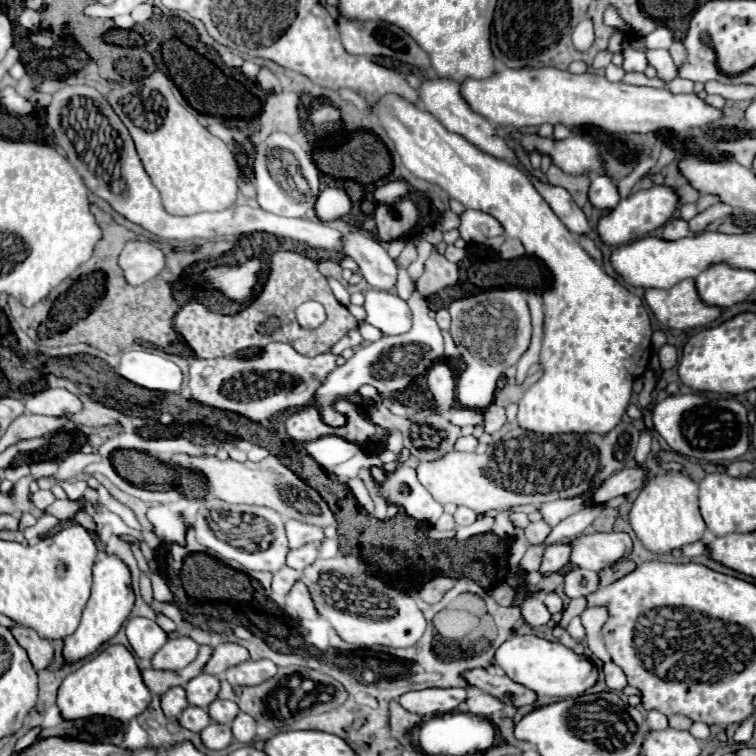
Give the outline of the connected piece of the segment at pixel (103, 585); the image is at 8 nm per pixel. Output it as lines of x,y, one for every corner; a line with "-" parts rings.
108,554
94,564
92,594
90,594
90,600
84,608
80,626
72,636
68,636
64,640
66,662
76,662
80,658
86,658
88,654
96,652
104,642
108,642
112,636
116,636
116,632
120,630
120,626
124,624
124,620
128,618
128,614
134,608
134,590
130,588
130,582
132,582
130,568
118,556

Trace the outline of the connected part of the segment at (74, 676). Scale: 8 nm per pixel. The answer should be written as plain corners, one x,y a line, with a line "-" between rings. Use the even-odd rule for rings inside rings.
108,644
96,656
88,658
78,670
68,674
58,690
58,708
66,720
86,716
114,716
118,720
132,720
142,714
152,700
140,668
132,652
122,644

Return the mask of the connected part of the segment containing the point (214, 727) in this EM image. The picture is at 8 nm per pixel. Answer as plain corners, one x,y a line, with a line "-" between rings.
212,722
208,728
204,728
200,732
200,736
202,736
204,746
210,750
222,750
222,748
230,746
234,740
230,724
218,724
218,722

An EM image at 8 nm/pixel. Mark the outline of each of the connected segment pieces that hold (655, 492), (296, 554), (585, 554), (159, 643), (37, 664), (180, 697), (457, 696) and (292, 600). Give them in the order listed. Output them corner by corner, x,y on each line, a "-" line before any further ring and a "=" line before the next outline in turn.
686,472
650,476
630,508
630,526
642,546
654,554
670,554
684,544
698,542
706,532
698,510
698,484
=
306,544
306,546
298,548
298,550
290,550
288,552
288,566
298,568
298,570
304,570
316,558
318,558
318,546
316,544
=
594,532
574,538
570,562
578,568
602,570
630,556
632,538
626,532
=
130,618
126,622
126,636
134,654
142,660
150,660
168,640
168,634
148,618
=
14,626
10,628
14,638
18,640
18,644
28,652
30,662
36,670
44,670
52,664
54,660
54,648
50,640
42,640
32,628
26,626
=
170,688
170,692
162,696
162,710
168,718
178,718
186,706
188,706
188,700
182,688
=
426,688
418,692
408,692
398,698
398,702
422,718
440,716
458,710
468,698
466,688
=
298,582
290,590
290,594
286,596
286,610
296,614
296,616
300,616
300,618
310,618
310,620
320,618
316,606
312,602
312,596
308,592
308,586
304,582

